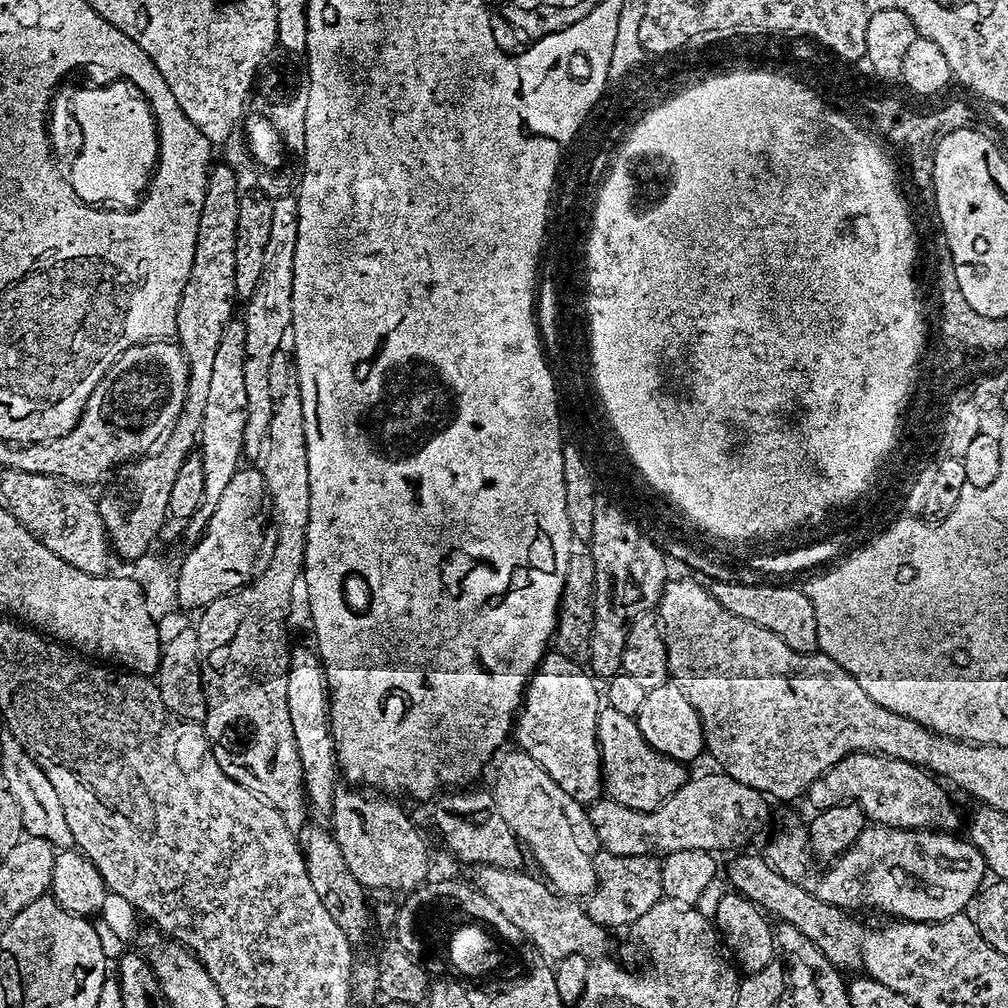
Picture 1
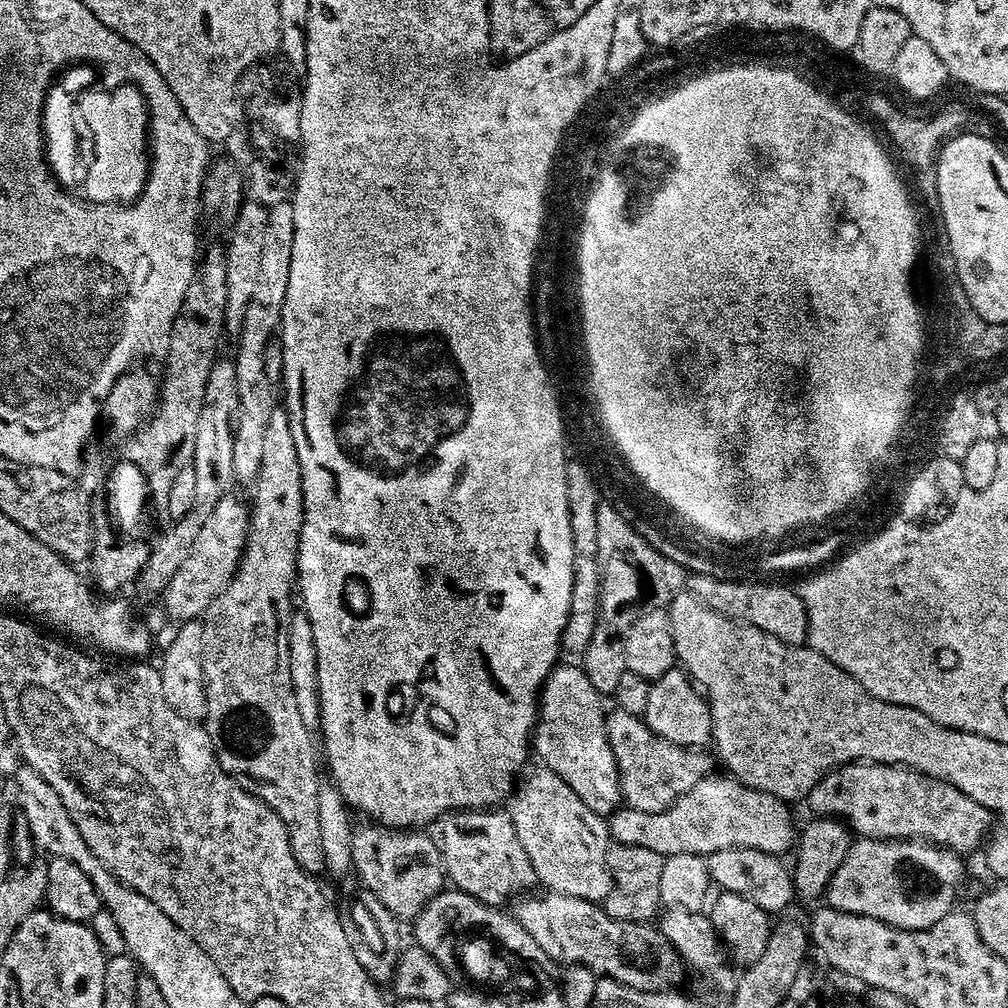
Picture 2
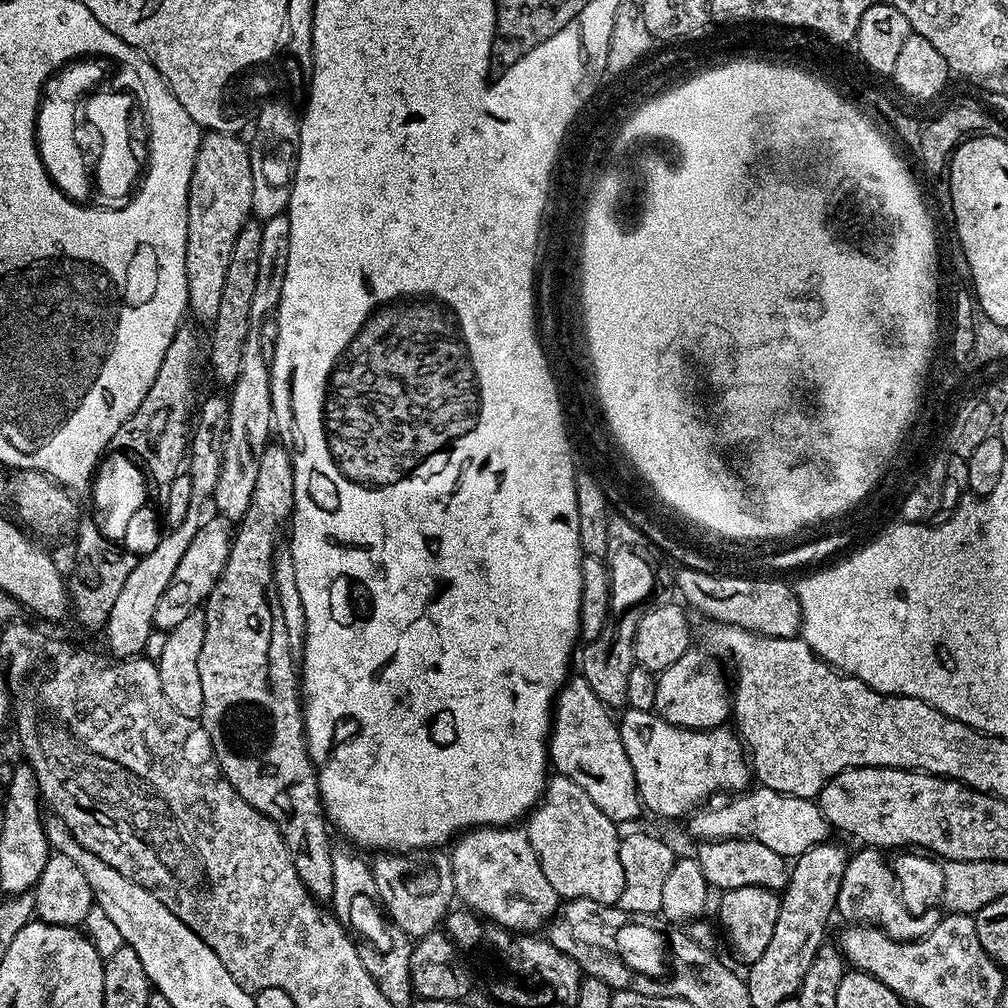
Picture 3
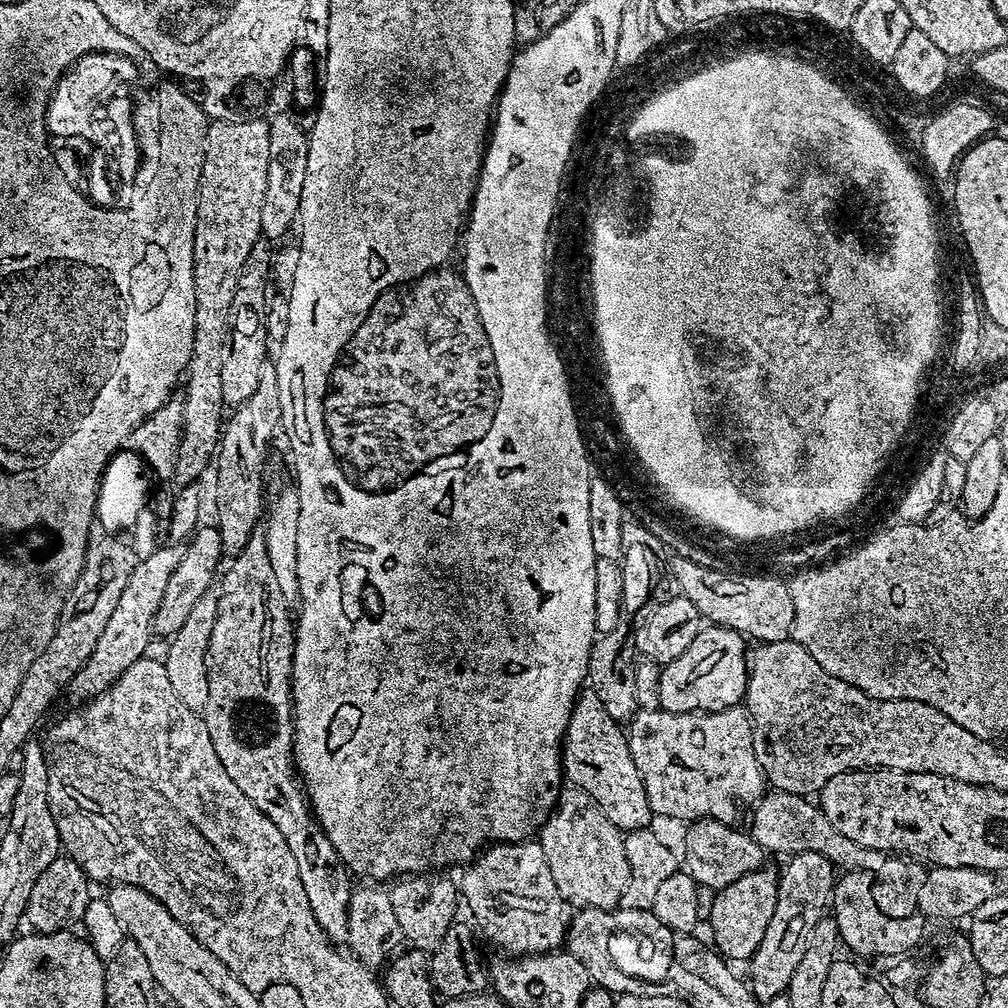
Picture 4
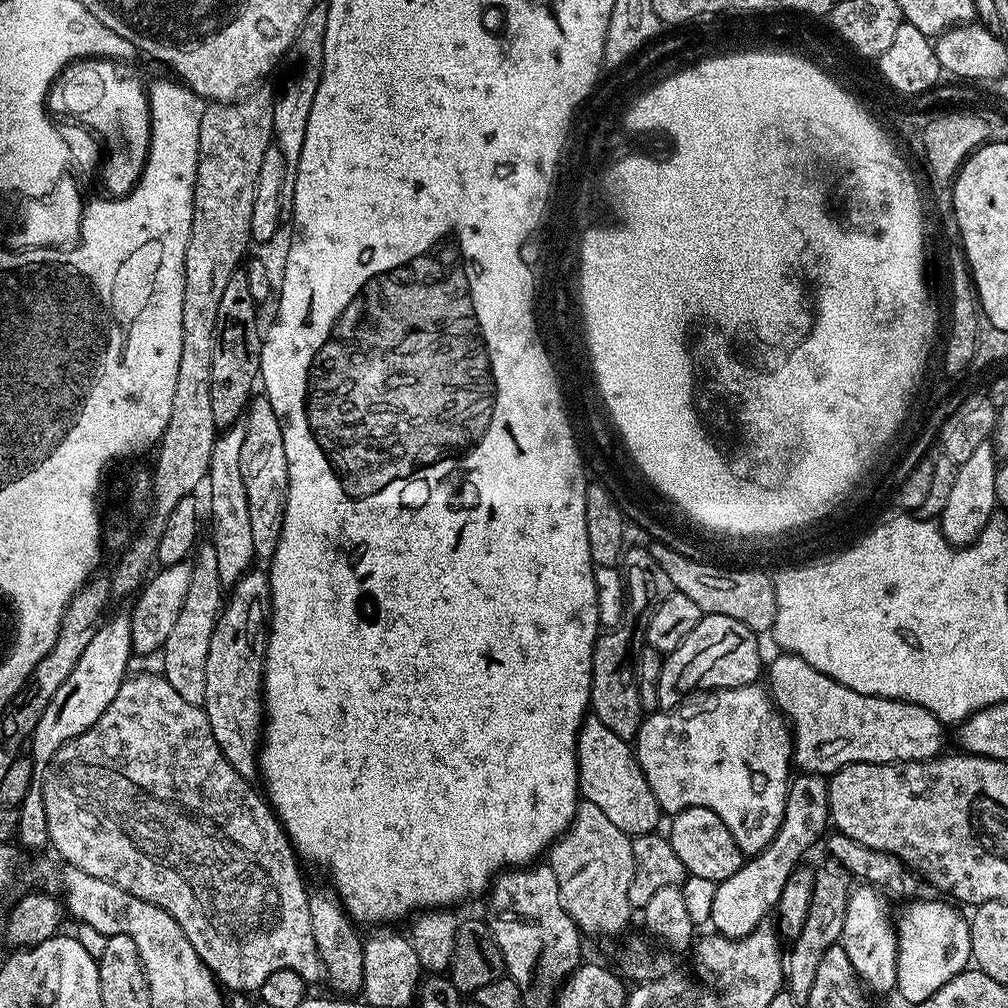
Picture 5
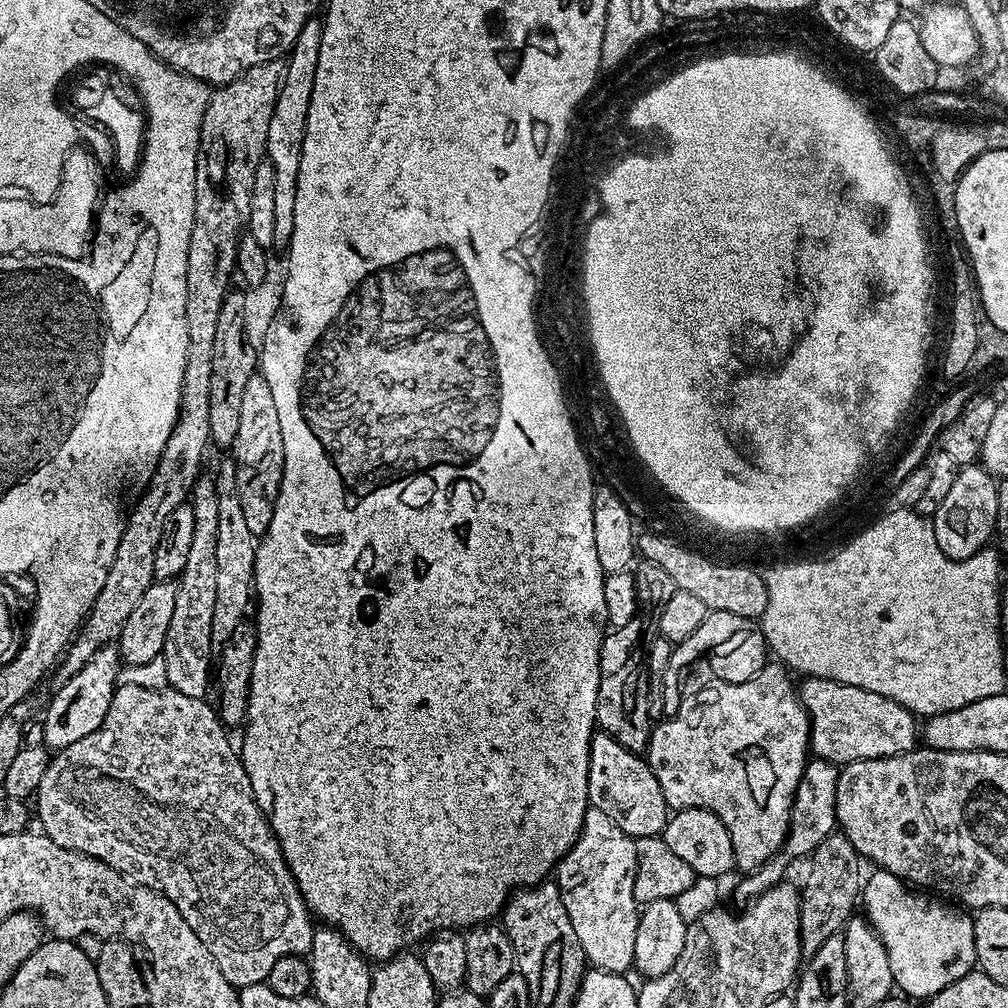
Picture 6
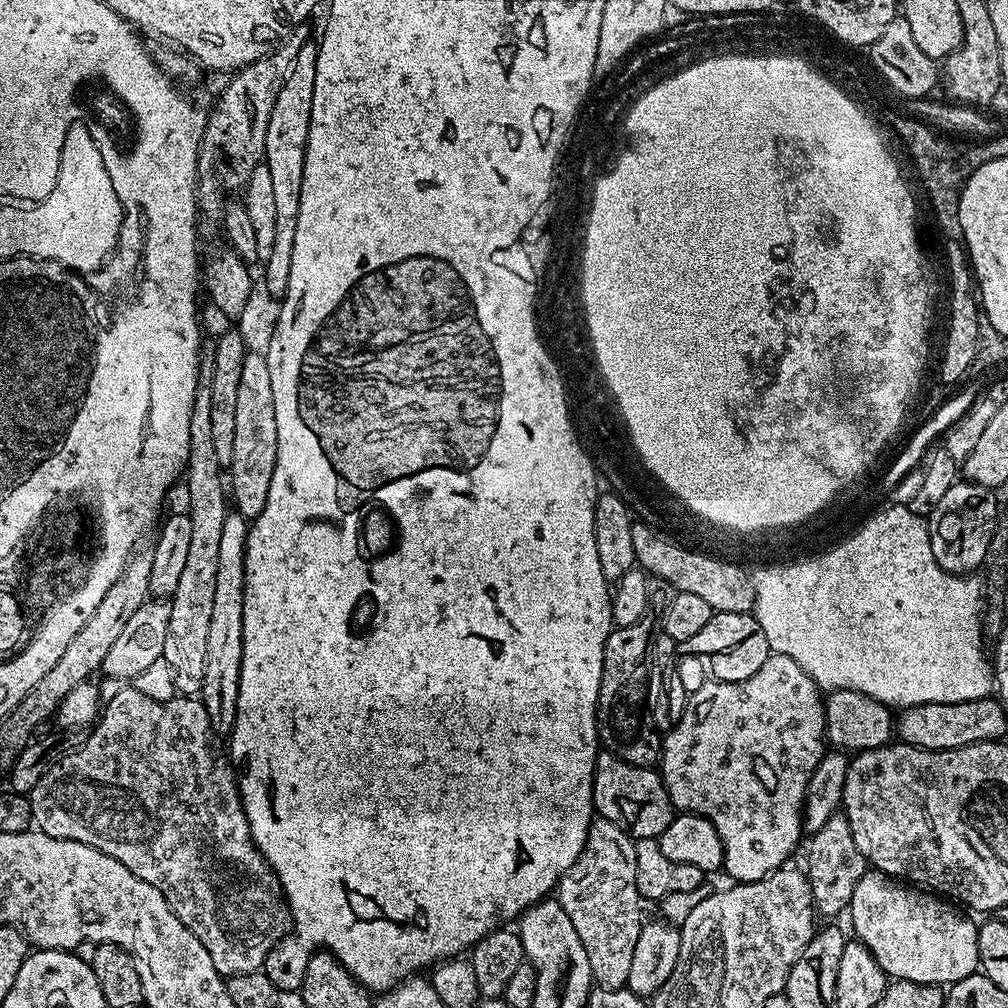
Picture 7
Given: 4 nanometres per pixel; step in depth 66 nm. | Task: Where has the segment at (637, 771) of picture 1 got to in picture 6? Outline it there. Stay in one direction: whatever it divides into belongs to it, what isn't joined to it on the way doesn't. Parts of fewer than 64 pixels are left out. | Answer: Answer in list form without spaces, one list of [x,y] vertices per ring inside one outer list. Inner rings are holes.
[[[768,662],[746,682],[711,682],[689,696],[687,693],[675,711],[653,727],[648,743],[646,759],[654,778],[658,778],[658,786],[662,786],[669,809],[705,808],[714,813],[730,834],[736,868],[744,874],[756,871],[781,851],[791,822],[795,791],[810,761],[812,727],[791,678],[785,665]]]

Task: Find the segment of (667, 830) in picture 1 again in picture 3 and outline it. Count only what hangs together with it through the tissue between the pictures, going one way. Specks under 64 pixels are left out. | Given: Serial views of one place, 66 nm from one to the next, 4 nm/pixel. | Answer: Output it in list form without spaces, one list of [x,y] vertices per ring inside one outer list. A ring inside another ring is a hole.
[[[763,786],[754,788],[733,795],[729,804],[720,804],[717,808],[701,807],[687,821],[688,828],[697,836],[697,841],[753,840],[769,847],[784,859],[795,860],[812,846],[825,843],[829,839],[828,820],[813,799],[782,795]]]

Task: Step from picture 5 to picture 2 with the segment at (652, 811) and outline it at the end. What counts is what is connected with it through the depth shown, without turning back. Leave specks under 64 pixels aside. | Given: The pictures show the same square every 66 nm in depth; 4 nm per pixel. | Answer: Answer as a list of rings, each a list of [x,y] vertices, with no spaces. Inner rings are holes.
[[[561,663],[553,668],[552,673],[544,681],[543,689],[538,697],[538,715],[534,725],[534,752],[540,755],[539,763],[549,768],[590,810],[608,818],[617,808],[621,807],[620,775],[614,758],[614,750],[608,741],[608,725],[606,723],[606,707],[601,693],[590,686],[590,678],[586,678],[583,667]]]

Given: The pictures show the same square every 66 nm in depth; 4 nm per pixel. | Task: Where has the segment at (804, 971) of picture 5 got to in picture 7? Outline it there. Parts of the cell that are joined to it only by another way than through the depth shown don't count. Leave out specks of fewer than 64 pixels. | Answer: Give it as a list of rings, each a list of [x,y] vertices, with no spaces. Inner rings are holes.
[[[843,814],[827,819],[825,826],[812,834],[808,841],[806,875],[812,891],[812,905],[821,917],[836,916],[843,908],[845,911],[851,905],[854,886],[858,886],[858,878],[869,871],[870,865],[862,850],[858,850],[854,843],[854,834],[850,834],[850,822]]]

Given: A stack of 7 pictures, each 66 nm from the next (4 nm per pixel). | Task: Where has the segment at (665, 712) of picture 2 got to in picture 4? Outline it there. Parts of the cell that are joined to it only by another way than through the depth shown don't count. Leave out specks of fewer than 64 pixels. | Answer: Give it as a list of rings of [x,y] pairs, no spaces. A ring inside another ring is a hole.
[[[719,626],[701,627],[698,638],[690,642],[686,654],[660,669],[660,707],[666,712],[717,712],[737,707],[745,699],[750,675],[750,652],[744,649],[745,637]]]

